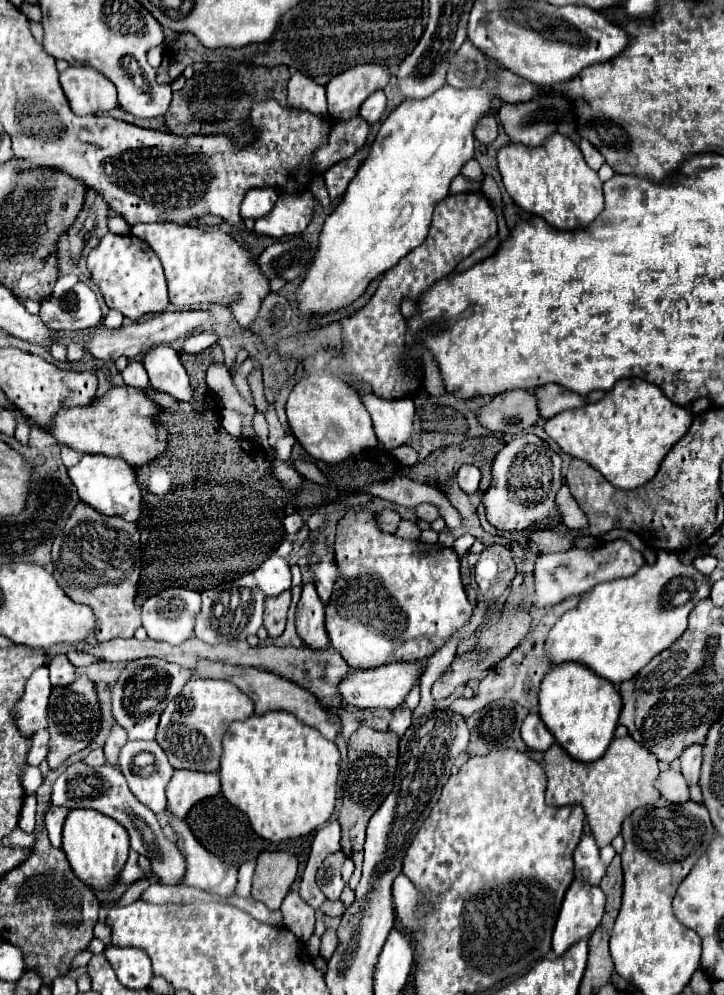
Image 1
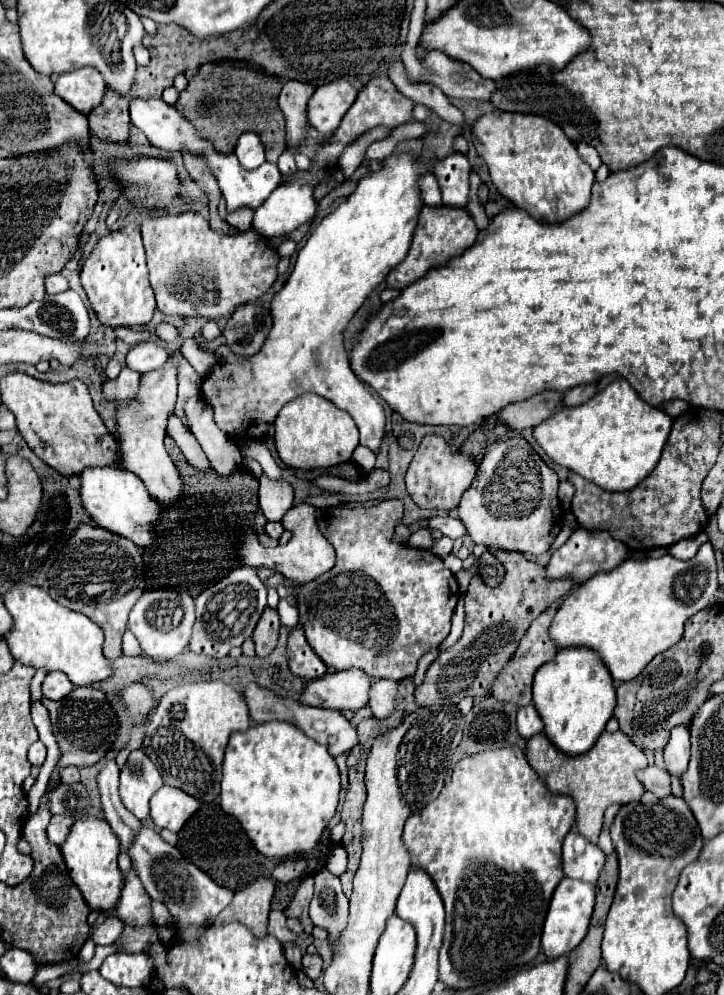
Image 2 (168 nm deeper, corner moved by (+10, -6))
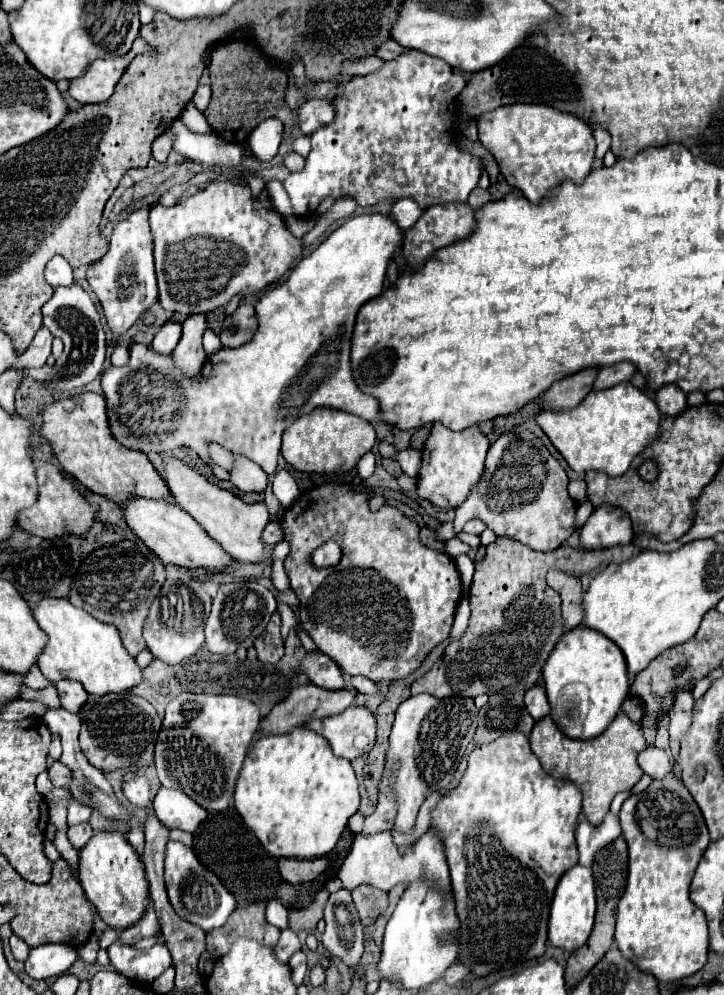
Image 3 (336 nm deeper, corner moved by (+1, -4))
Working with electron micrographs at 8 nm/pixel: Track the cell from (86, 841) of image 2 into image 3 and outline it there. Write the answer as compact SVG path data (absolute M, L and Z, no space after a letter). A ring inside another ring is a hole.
M94 832L92 840L88 840L88 844L80 850L78 878L86 898L96 906L100 918L108 926L124 930L144 914L148 904L148 880L144 876L144 864L122 832Z

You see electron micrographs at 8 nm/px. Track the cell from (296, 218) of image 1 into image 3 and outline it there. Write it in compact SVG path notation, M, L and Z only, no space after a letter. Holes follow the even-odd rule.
M412 50L386 62L372 74L356 76L338 88L334 98L336 118L332 124L316 130L306 166L284 180L294 216L312 216L326 196L354 196L360 206L372 206L384 198L400 200L412 196L422 206L466 202L468 194L478 186L482 174L480 158L462 152L452 140L450 124L456 118L456 96L466 86L460 72L454 72L444 60Z

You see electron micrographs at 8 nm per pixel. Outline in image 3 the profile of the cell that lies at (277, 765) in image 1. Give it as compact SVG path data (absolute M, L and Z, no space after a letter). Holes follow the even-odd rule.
M300 726L288 734L268 734L260 736L246 754L244 766L236 780L234 804L244 824L258 836L262 846L276 858L318 858L328 854L348 818L360 806L358 782L348 760L332 754L328 742L316 732Z

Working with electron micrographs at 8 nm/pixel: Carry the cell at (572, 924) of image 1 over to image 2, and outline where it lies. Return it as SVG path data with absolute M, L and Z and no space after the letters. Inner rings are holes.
M565 876L557 884L551 904L549 904L549 912L547 912L545 926L543 926L543 940L541 940L541 948L547 958L557 958L557 956L569 954L575 946L579 946L579 942L587 934L589 920L593 914L593 904L595 904L595 890L589 882Z

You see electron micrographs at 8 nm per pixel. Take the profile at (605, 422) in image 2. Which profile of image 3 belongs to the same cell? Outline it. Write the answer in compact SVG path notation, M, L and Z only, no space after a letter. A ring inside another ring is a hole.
M620 382L614 388L590 392L584 402L568 412L554 414L544 410L536 416L536 422L574 472L598 470L616 478L628 472L632 460L656 442L660 416L658 404L652 398L634 384Z

